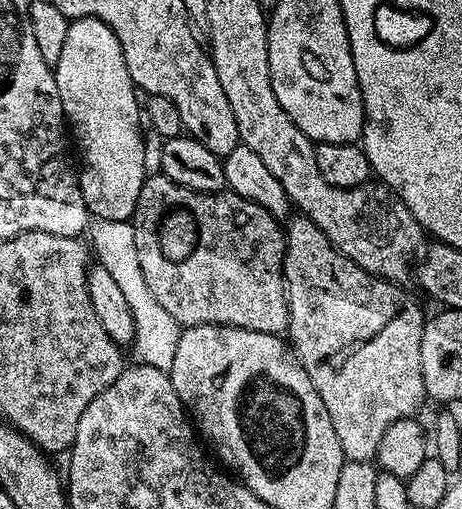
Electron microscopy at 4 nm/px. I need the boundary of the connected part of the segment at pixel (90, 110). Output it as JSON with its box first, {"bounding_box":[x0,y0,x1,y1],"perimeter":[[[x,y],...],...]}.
{"bounding_box":[55,18,147,222],"perimeter":[[[79,18],[70,21],[67,40],[63,40],[63,52],[59,55],[55,73],[59,96],[68,125],[71,127],[72,137],[76,145],[77,142],[81,145],[79,177],[86,208],[94,219],[106,218],[116,222],[132,219],[133,211],[137,209],[139,192],[147,177],[143,168],[145,151],[143,114],[139,109],[139,98],[137,102],[139,94],[127,72],[127,64],[123,60],[123,48],[119,40],[111,32],[111,28],[98,18]]]}

